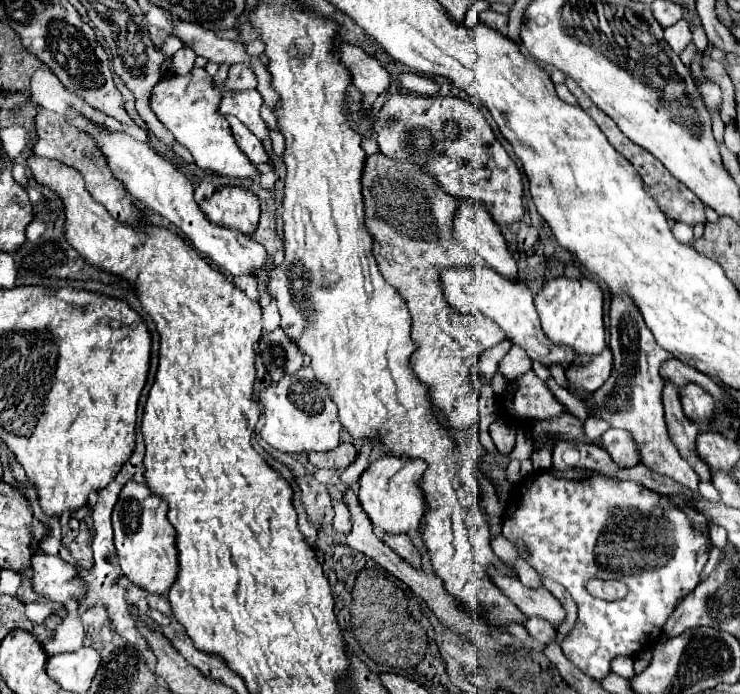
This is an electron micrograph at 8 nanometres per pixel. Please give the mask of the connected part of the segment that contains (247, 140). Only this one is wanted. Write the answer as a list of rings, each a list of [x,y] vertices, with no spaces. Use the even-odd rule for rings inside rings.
[[[227,115],[226,119],[230,124],[237,145],[248,156],[248,160],[254,164],[266,162],[268,156],[260,156],[262,154],[261,141],[238,118]]]

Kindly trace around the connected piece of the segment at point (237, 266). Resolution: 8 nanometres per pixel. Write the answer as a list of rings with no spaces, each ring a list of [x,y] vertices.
[[[92,122],[88,124],[86,132],[92,136],[100,154],[106,158],[114,178],[124,184],[126,192],[130,192],[130,196],[140,200],[144,206],[152,208],[154,212],[162,214],[172,224],[176,224],[188,236],[192,246],[210,256],[220,266],[220,270],[224,270],[232,278],[258,276],[258,272],[266,270],[268,262],[266,248],[238,230],[222,228],[208,222],[198,204],[194,202],[192,182],[182,172],[178,172],[170,162],[166,162],[160,154],[156,154],[148,142],[138,142],[120,130],[110,130],[106,126],[98,126]]]

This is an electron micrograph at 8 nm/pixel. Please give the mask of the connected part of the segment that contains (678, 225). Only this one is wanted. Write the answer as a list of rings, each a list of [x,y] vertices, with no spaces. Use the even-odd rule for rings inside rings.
[[[674,222],[674,224],[672,224],[672,232],[674,232],[674,236],[678,236],[678,240],[684,242],[684,244],[690,244],[692,238],[694,238],[692,228],[690,228],[688,224],[682,224],[682,222]]]

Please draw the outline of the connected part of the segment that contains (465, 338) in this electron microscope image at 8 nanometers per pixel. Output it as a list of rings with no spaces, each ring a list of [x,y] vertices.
[[[380,152],[366,158],[362,168],[362,196],[364,196],[364,224],[370,232],[374,246],[372,254],[378,262],[378,268],[388,284],[392,284],[398,294],[404,298],[408,312],[412,316],[412,342],[416,344],[416,352],[410,358],[410,368],[414,370],[416,378],[428,386],[428,396],[432,406],[446,418],[446,424],[456,430],[466,430],[478,422],[478,392],[472,386],[472,358],[480,356],[484,350],[500,344],[506,336],[502,334],[500,326],[478,314],[478,316],[464,316],[450,308],[440,292],[438,284],[438,270],[444,266],[466,266],[472,264],[474,254],[468,254],[462,244],[458,244],[452,236],[450,224],[454,216],[456,200],[442,192],[442,188],[430,178],[422,174],[412,162],[394,162]]]

